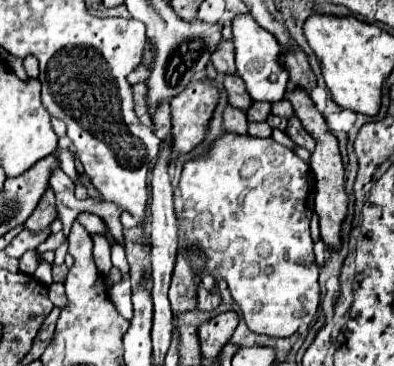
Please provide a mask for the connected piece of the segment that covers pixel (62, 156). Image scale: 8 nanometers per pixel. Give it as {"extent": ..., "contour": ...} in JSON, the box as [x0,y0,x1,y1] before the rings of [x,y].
{"extent":[57,150,95,196],"contour":[[[59,150],[57,152],[57,158],[59,158],[59,164],[61,164],[61,170],[71,178],[71,180],[77,180],[77,182],[81,182],[89,192],[91,192],[91,196],[95,196],[93,192],[93,184],[89,182],[89,178],[85,176],[85,174],[79,174],[77,170],[75,170],[75,156],[69,152],[69,150]]]}

